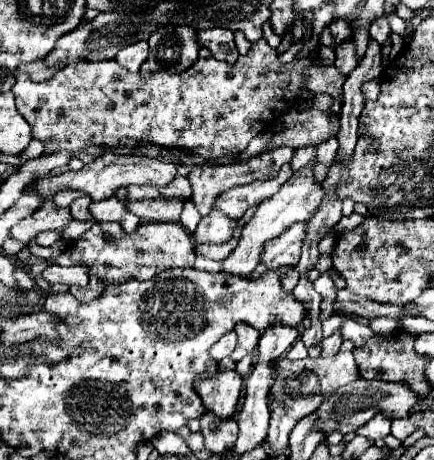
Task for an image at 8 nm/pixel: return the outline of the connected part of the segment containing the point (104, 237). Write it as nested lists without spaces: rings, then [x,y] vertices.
[[[114,222],[95,223],[79,238],[77,248],[73,246],[65,250],[61,256],[53,259],[53,262],[60,266],[73,266],[77,262],[85,262],[85,266],[89,266],[89,284],[85,288],[71,286],[69,292],[79,302],[91,302],[101,294],[103,286],[107,284],[127,282],[129,278],[149,280],[153,278],[153,274],[175,266],[191,268],[196,259],[195,246],[192,242],[183,226],[175,222],[147,222],[141,224],[137,232],[133,233],[126,233]]]

